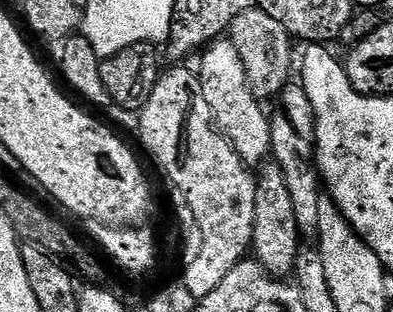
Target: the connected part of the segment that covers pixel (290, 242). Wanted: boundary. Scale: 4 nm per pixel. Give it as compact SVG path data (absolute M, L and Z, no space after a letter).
M266 162L256 172L256 222L254 223L253 255L258 263L269 270L275 278L286 278L294 271L298 257L300 235L296 224L295 209L292 207L291 192L284 172L275 162Z

